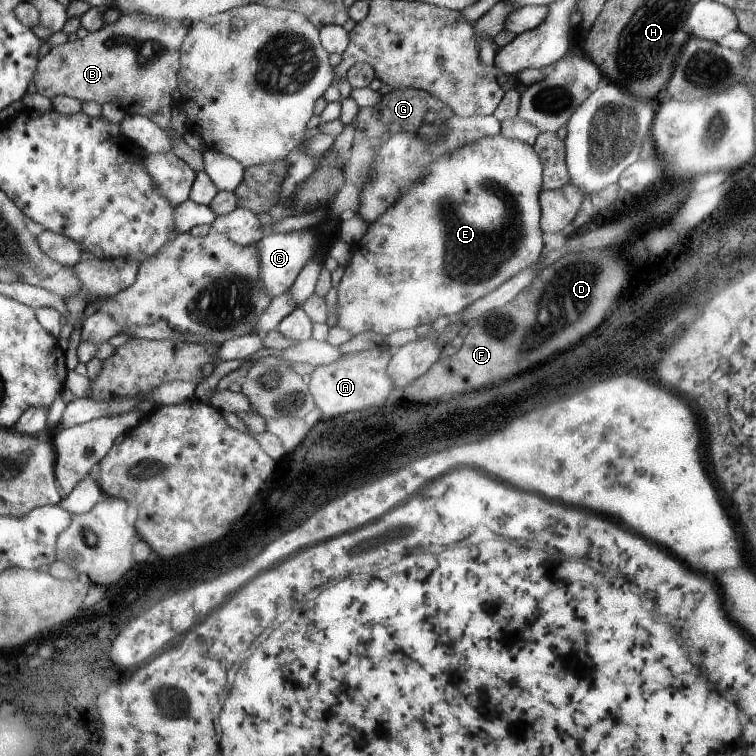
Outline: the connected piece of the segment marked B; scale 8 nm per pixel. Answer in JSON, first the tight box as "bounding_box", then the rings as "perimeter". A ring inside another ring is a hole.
{"bounding_box":[35,14,191,130],"perimeter":[[[147,14],[121,15],[82,40],[47,48],[38,63],[35,91],[49,100],[67,96],[80,103],[114,103],[124,114],[145,116],[167,130],[171,92],[178,88],[175,72],[179,69],[179,50],[190,25],[191,21]]]}

